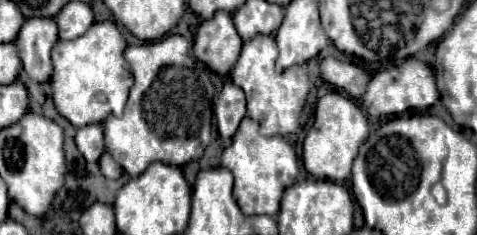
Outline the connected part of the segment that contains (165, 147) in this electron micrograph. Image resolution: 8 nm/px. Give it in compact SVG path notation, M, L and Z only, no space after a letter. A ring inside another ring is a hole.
M176 34L164 40L129 45L124 58L132 68L134 86L130 88L124 114L120 118L110 114L102 122L106 150L132 178L142 174L152 162L182 166L198 160L208 146L214 86L206 68L190 56L188 40ZM144 116L152 116L152 126Z

